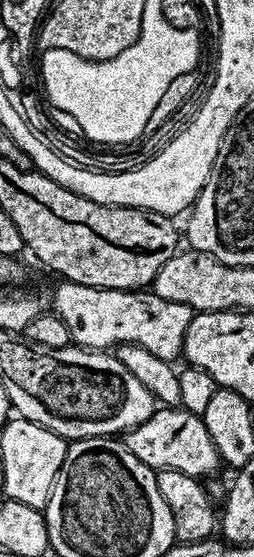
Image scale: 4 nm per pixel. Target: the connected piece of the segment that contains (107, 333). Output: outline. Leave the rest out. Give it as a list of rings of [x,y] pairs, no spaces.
[[[60,282],[57,286],[51,311],[66,322],[73,345],[112,350],[121,344],[137,344],[169,362],[181,355],[186,330],[194,315],[190,306],[182,302],[166,302],[166,298],[158,298],[158,294],[151,290],[91,288],[71,282]]]

